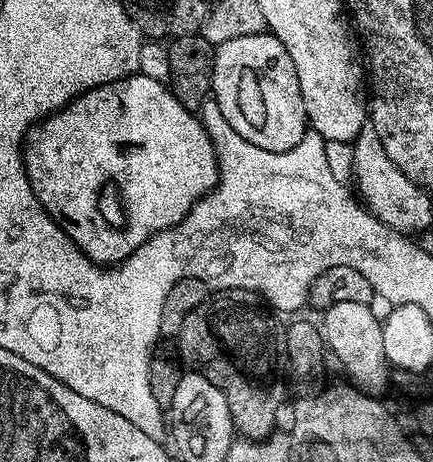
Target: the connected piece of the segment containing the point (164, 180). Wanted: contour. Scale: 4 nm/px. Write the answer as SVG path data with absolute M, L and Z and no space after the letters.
M139 73L130 74L126 78L97 86L91 90L85 90L79 98L74 98L61 110L43 118L33 130L27 133L24 143L24 161L26 175L32 184L32 192L36 192L36 200L40 200L42 209L50 213L50 217L58 225L59 231L65 234L67 239L95 264L107 268L121 264L125 258L132 256L132 252L136 252L136 248L140 248L140 244L147 242L159 230L167 230L180 224L180 220L184 220L184 216L188 216L190 209L205 194L210 193L218 182L218 157L203 119L195 111L184 108L184 104L180 104L180 100L176 100L176 96L170 91L167 83L148 80L148 76Z

